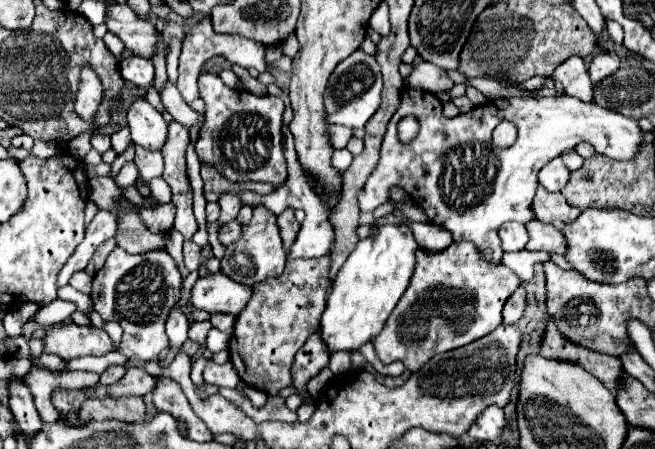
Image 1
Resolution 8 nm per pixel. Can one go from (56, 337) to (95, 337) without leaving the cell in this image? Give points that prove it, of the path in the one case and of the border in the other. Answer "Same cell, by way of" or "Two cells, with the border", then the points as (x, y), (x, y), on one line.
Same cell, by way of (75, 340)

